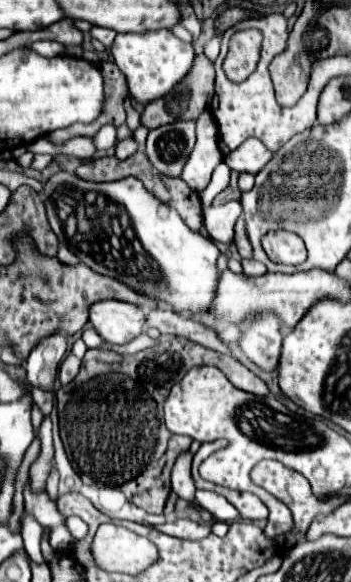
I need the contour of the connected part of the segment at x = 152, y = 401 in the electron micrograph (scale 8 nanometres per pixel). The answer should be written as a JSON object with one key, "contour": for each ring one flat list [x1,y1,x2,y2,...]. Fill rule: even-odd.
{"contour":[[171,337,129,357,105,353,105,349,87,349,77,377,61,387,57,397,59,427,69,461,87,485,119,487,125,497,147,513,163,513,171,493,169,473,173,461,163,461,173,433,163,423,163,401,169,389,197,365,219,367,241,391,269,395,269,387,243,363,225,357,185,337]]}

